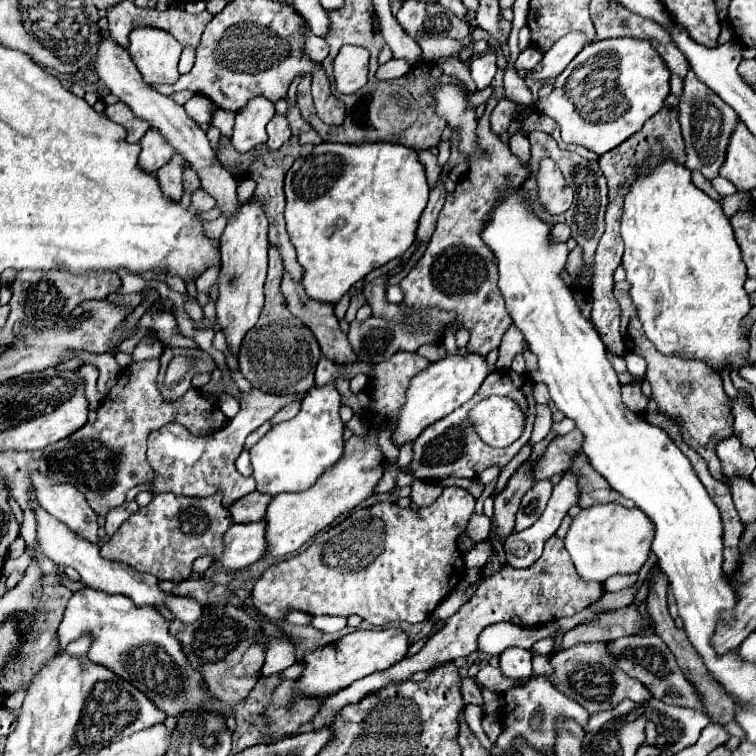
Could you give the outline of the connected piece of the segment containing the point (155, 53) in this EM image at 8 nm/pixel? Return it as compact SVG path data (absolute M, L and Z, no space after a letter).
M145 28L131 32L129 54L149 84L175 84L179 80L177 62L183 46L165 30Z

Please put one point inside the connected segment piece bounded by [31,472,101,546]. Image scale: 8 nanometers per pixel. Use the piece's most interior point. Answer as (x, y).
(65, 502)

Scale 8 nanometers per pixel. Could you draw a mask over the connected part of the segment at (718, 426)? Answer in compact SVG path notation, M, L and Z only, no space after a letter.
M617 282L613 288L615 298L621 304L621 336L625 340L625 346L629 352L635 352L645 358L647 362L647 380L652 388L652 396L657 400L659 408L675 418L679 426L683 428L683 440L699 452L705 462L709 464L711 474L717 480L727 482L727 476L721 472L721 462L715 452L717 442L729 438L733 434L733 410L731 410L731 398L723 390L723 380L719 374L715 374L707 364L703 362L683 362L683 358L665 356L661 354L653 342L645 336L643 326L635 314L635 306L629 298L629 284Z

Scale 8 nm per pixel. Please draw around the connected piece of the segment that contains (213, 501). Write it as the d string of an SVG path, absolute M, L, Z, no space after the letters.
M165 492L165 494L155 494L153 496L153 500L145 506L145 508L139 508L129 520L125 520L123 522L123 526L107 540L107 544L103 544L101 546L101 556L103 558L107 558L107 560L117 560L117 562L123 562L123 564L129 564L129 566L133 566L135 570L139 570L139 572L147 572L147 574L153 574L157 580L169 580L169 582L183 582L183 580L187 580L191 574L193 574L193 562L199 558L199 556L203 556L203 554L213 554L213 558L219 558L219 550L223 550L223 534L227 532L227 528L231 526L231 514L229 514L229 510L221 504L221 494L217 492L217 494L213 494L213 496L205 496L205 498L189 498L189 496L175 496L175 494L171 494L171 492Z

